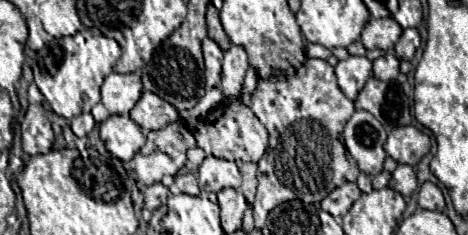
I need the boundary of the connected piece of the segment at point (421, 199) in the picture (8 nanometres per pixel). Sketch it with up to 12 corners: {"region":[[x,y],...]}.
{"region":[[432,182],[418,192],[420,208],[446,208],[440,188]]}

